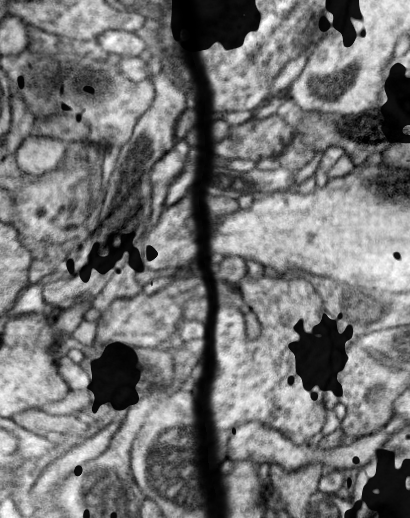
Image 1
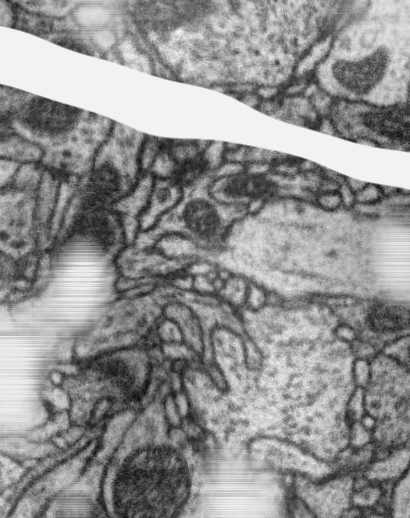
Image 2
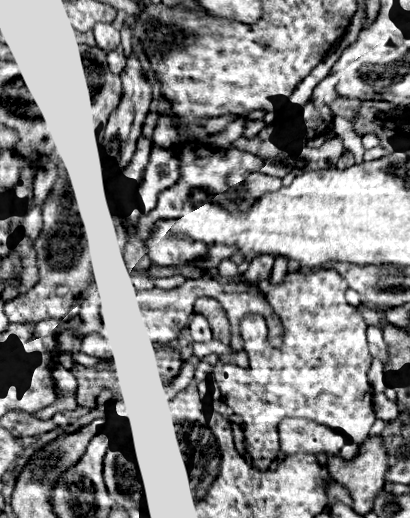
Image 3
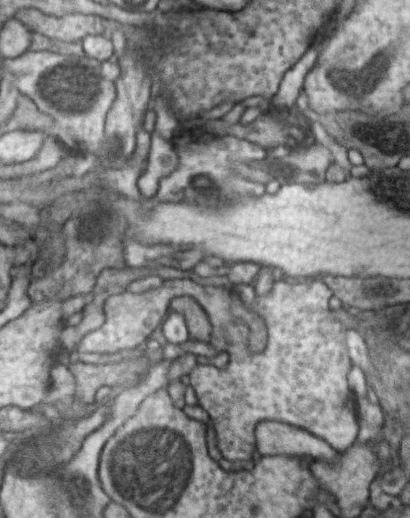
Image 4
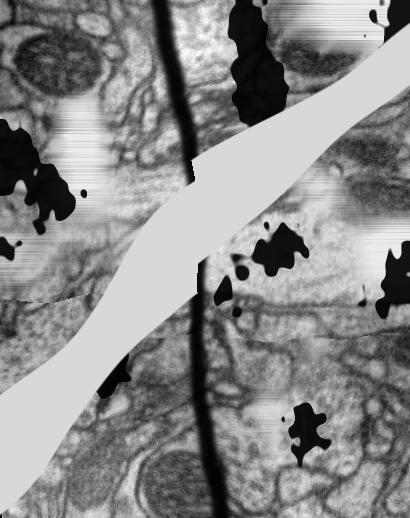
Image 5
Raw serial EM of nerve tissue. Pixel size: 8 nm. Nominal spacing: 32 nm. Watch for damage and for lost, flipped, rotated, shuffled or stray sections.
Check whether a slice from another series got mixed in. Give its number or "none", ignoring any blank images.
none

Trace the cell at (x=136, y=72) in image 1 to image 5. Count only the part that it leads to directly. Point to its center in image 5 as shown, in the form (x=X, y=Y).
(x=115, y=51)

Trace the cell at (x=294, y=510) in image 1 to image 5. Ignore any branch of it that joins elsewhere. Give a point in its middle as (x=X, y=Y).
(x=357, y=496)

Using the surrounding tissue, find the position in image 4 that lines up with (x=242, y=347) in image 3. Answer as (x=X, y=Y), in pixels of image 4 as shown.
(x=223, y=349)

